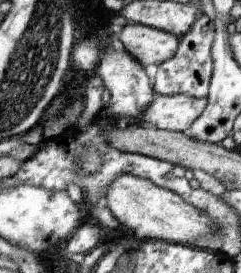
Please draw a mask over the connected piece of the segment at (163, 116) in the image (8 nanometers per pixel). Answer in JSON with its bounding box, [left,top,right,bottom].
[140,94,208,132]

